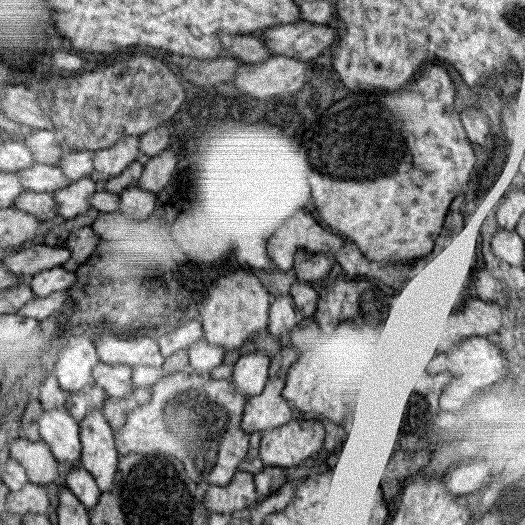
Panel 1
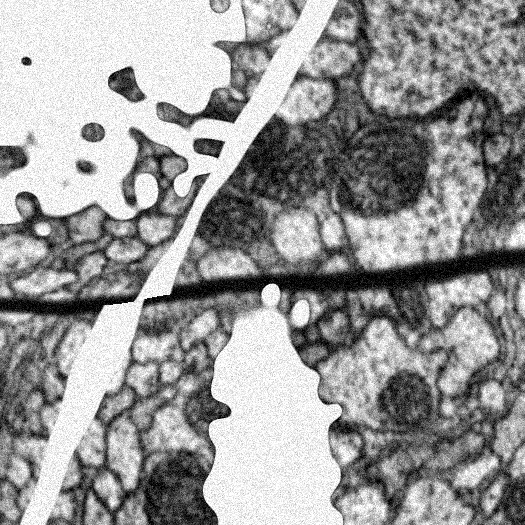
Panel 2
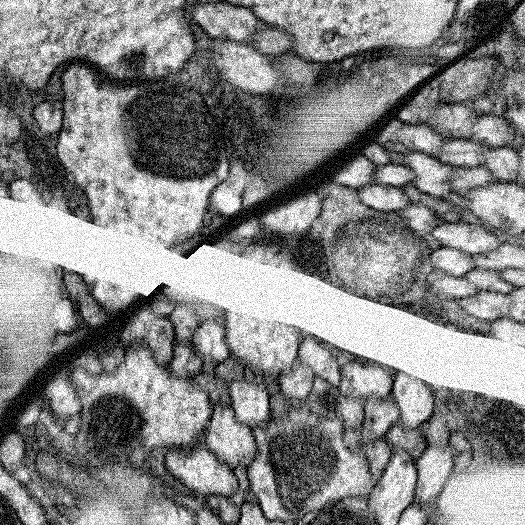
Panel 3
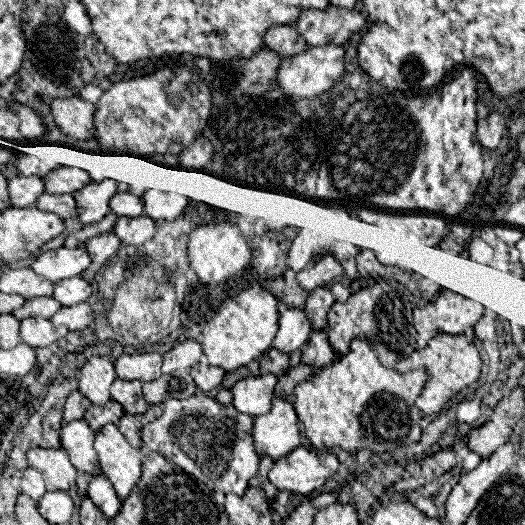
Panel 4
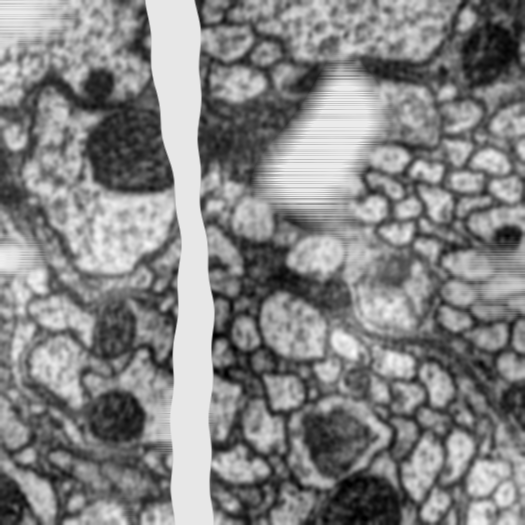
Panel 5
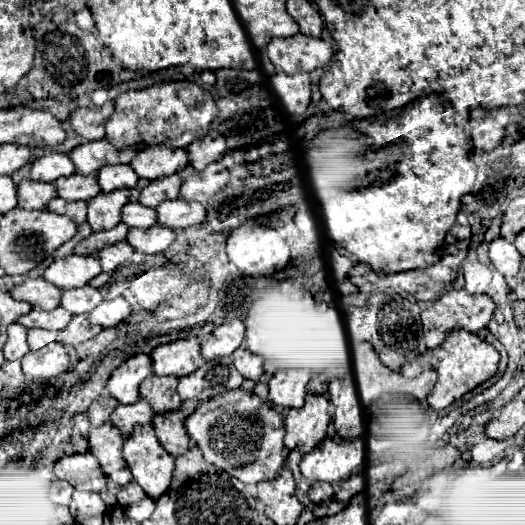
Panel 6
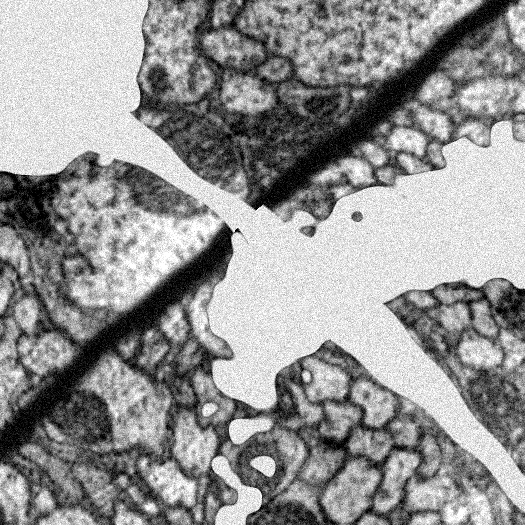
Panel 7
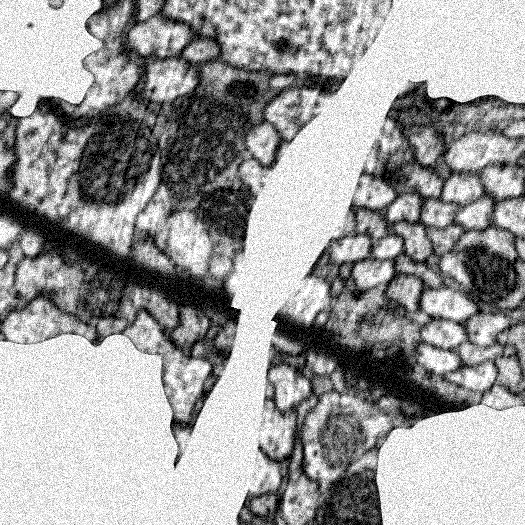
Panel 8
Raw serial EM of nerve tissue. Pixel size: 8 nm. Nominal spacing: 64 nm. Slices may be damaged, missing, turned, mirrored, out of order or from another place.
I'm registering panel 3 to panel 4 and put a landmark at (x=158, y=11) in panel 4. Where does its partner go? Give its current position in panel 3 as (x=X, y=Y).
(x=388, y=5)

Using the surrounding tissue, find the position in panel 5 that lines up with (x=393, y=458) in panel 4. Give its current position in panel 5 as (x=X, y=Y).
(x=108, y=450)

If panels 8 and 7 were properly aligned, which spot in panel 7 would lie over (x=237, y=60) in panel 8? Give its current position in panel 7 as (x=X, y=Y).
(x=306, y=78)

